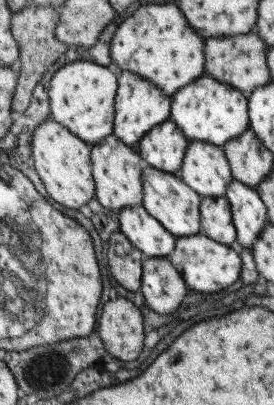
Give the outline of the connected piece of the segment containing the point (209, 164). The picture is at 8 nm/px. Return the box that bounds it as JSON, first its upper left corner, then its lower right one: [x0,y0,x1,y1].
[178,141,234,198]

